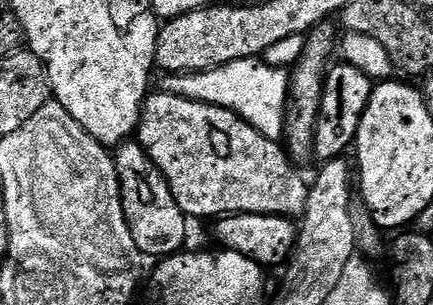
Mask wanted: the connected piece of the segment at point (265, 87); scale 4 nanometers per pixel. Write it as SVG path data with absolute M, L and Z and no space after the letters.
M255 58L237 60L208 72L176 74L169 77L169 91L180 97L220 106L241 116L264 137L279 141L283 137L286 107L289 103L289 73Z

